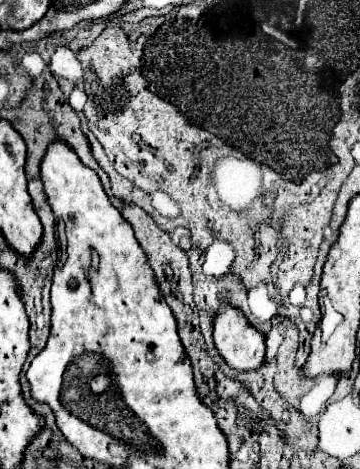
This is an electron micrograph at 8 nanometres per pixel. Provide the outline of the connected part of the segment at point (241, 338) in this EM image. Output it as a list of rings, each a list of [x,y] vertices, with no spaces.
[[[225,307],[225,311],[217,313],[213,331],[215,349],[225,359],[225,363],[239,373],[247,373],[263,365],[261,355],[255,355],[251,359],[249,337],[261,337],[261,333],[249,325],[249,321],[239,309]]]

